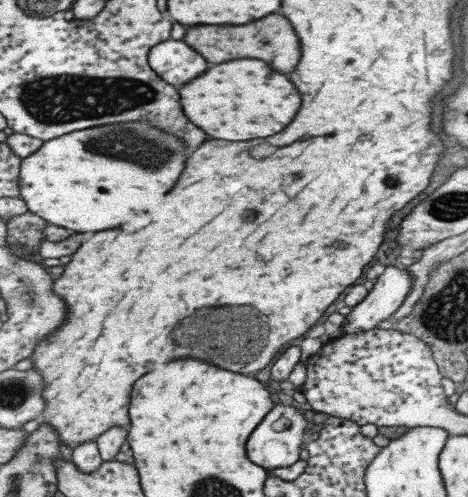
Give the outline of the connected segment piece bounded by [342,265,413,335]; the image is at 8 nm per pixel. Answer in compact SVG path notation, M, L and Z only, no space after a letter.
M389 265L385 266L383 273L375 277L372 288L363 297L361 302L350 308L350 312L343 317L342 334L359 334L375 328L382 320L387 320L395 312L395 309L405 299L413 283L413 276L407 272L405 267Z

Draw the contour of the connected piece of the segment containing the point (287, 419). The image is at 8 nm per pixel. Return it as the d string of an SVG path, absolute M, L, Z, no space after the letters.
M282 399L280 403L275 404L251 435L251 442L247 444L250 459L268 470L293 466L295 462L301 460L301 444L307 428L309 428L309 420L295 406L287 406L287 400Z

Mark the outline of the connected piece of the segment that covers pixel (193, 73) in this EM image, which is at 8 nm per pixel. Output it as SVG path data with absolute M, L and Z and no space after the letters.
M181 40L163 42L150 49L150 67L177 88L209 70L209 62Z

